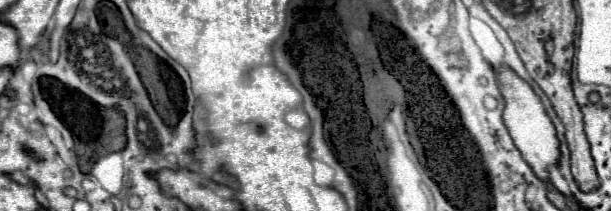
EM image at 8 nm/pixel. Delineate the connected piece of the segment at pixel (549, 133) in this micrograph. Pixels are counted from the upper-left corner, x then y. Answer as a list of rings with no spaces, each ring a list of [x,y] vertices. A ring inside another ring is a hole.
[[[506,66],[496,68],[496,78],[498,78],[498,84],[500,84],[502,96],[506,100],[504,122],[506,122],[506,128],[510,132],[514,144],[522,152],[524,160],[534,168],[536,176],[542,178],[542,180],[550,180],[550,168],[554,168],[558,158],[560,158],[558,138],[556,138],[556,130],[554,130],[552,120],[548,118],[540,98],[530,88],[530,84],[526,84],[522,78],[518,78],[510,68],[506,68]]]

